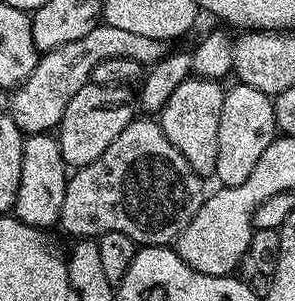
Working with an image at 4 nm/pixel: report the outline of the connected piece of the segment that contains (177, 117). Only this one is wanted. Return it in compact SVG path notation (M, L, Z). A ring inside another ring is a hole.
M192 76L173 88L173 94L169 96L165 108L157 115L159 127L165 132L165 136L169 136L169 144L173 144L173 148L177 148L181 156L189 160L189 168L193 168L193 172L200 176L214 175L217 168L217 124L224 93L222 81Z

